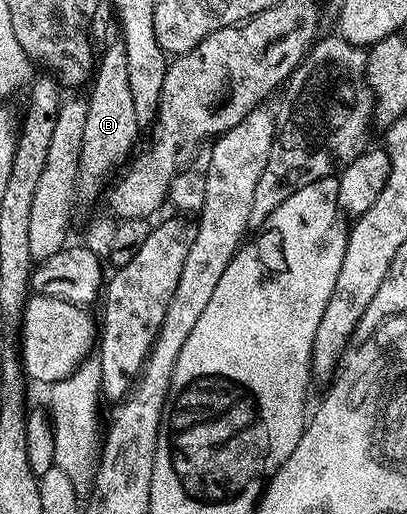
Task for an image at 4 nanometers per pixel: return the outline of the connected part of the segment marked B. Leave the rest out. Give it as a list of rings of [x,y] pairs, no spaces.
[[[123,42],[112,43],[103,45],[104,53],[101,56],[99,53],[98,67],[91,77],[90,87],[86,92],[88,109],[86,126],[83,127],[82,133],[82,158],[78,181],[78,192],[81,197],[98,195],[100,187],[102,192],[105,187],[104,175],[115,164],[123,165],[129,159],[133,151],[132,139],[142,132],[138,114],[134,114],[134,96],[130,94],[130,78],[126,75],[126,46]]]

